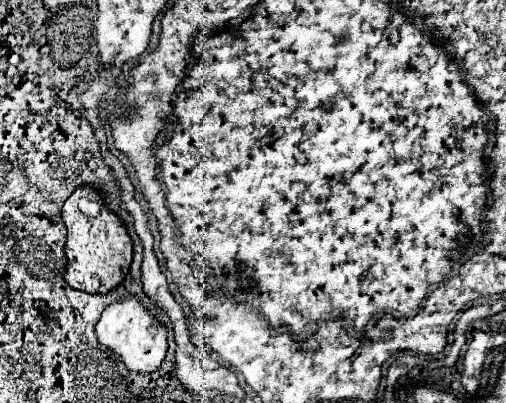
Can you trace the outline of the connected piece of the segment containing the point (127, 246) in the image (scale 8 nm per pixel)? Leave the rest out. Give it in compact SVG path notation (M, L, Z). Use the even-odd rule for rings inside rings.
M90 183L76 187L76 191L66 199L62 207L62 219L68 229L68 241L64 247L68 257L68 267L64 275L66 283L74 289L82 289L88 293L106 293L114 289L120 281L124 281L132 263L132 239L126 231L126 223L106 207L104 191L98 191ZM82 197L94 197L102 205L100 215L96 219L88 219L78 209L78 201Z

